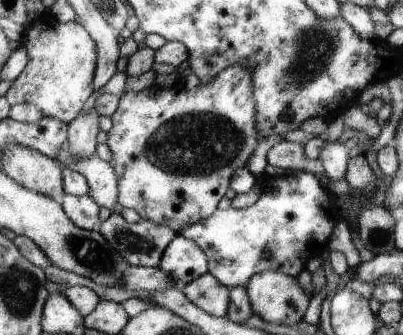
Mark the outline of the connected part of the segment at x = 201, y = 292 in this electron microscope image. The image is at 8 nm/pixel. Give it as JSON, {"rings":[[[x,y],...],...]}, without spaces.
{"rings":[[[209,271],[181,287],[182,293],[208,315],[224,318],[227,315],[229,289]]]}

